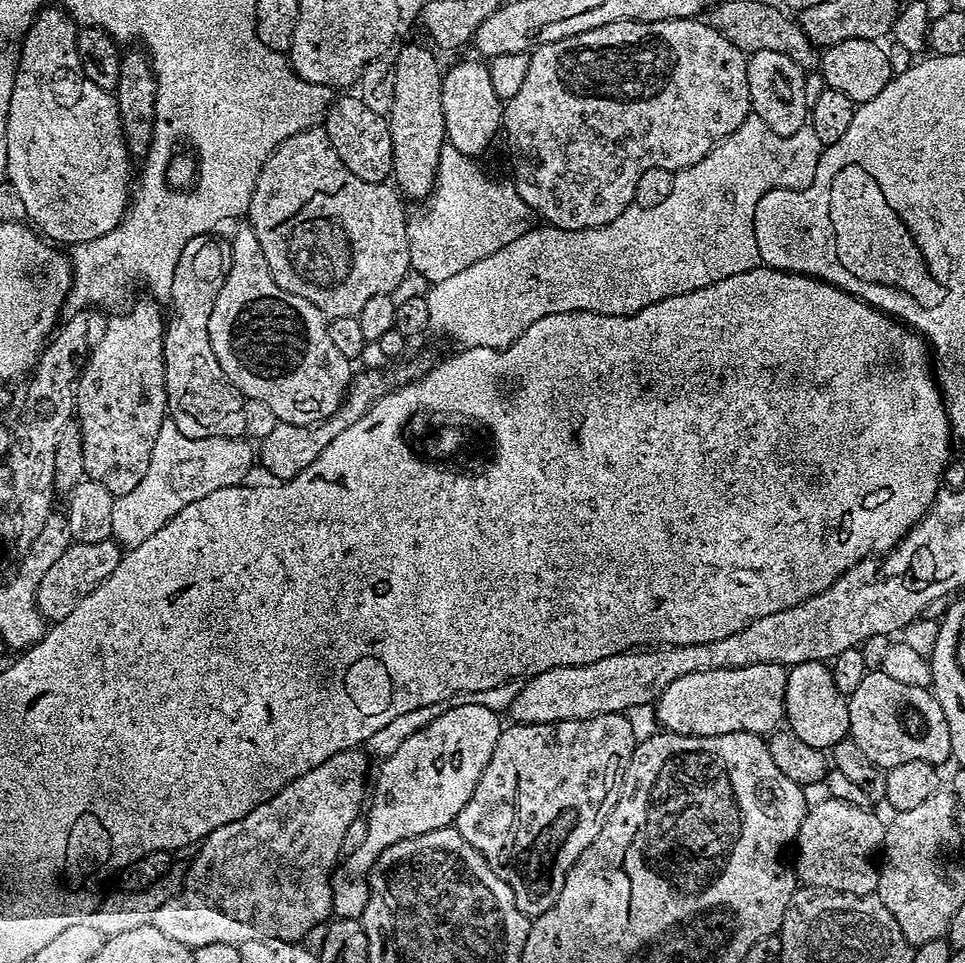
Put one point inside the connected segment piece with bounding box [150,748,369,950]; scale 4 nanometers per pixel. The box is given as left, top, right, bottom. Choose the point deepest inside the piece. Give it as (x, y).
(269, 875)

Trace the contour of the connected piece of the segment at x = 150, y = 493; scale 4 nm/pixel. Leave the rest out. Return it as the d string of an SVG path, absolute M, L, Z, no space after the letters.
M166 418L160 424L150 462L133 490L112 499L110 524L111 537L121 547L133 548L161 529L178 510L214 490L241 483L244 475L254 468L254 448L247 439L231 436L207 436L195 440L184 436Z

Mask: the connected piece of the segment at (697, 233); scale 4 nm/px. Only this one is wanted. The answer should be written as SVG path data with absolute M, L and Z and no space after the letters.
M755 114L749 115L747 120L742 122L736 130L731 132L725 140L720 141L715 148L712 148L694 166L684 168L675 173L670 186L670 194L666 194L663 202L658 202L658 206L649 208L638 208L630 206L614 222L610 222L601 228L587 228L586 230L562 230L551 226L533 226L528 232L522 234L509 245L503 245L500 250L495 250L492 254L487 254L480 261L475 261L473 265L467 266L458 274L450 275L445 281L438 281L429 287L426 295L428 298L428 326L434 333L445 336L448 340L453 340L460 348L505 348L507 344L513 344L517 338L538 318L546 318L546 314L562 314L563 312L597 312L603 316L632 316L638 310L650 306L654 302L662 302L662 298L677 296L690 290L702 290L722 278L730 278L730 274L742 274L746 270L757 267L760 255L758 254L758 244L754 238L754 230L750 227L750 213L752 207L758 202L758 198L763 192L769 192L775 188L787 188L789 190L799 190L805 188L814 178L814 170L820 161L822 145L818 134L810 126L799 128L794 134L789 136L779 136L774 134L766 125L758 119Z

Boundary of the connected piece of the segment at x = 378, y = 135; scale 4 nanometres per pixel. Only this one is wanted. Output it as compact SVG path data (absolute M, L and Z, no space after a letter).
M340 94L329 103L322 117L324 133L328 135L330 146L342 158L346 167L358 174L362 182L383 184L392 175L392 143L387 119L374 110L369 110L355 94Z

